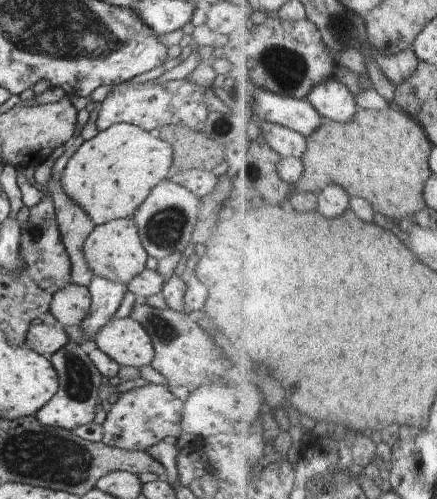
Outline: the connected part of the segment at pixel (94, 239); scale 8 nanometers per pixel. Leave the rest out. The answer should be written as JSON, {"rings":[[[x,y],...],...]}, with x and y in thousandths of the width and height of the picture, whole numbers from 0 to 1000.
{"rings":[[[300,435],[217,451],[192,483],[190,511],[195,529],[215,547],[215,555],[233,555],[286,571],[334,537],[334,521],[339,521],[311,447]]]}

